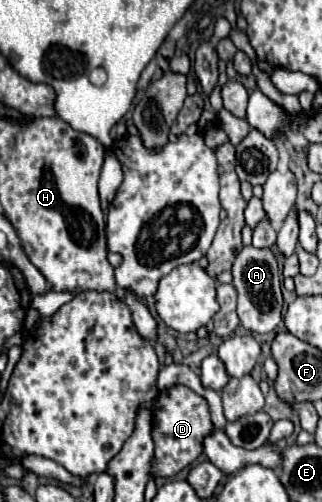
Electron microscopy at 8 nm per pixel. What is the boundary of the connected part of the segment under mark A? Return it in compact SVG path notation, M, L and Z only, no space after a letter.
M243 247L233 263L233 285L237 289L237 315L241 325L251 333L269 333L283 321L283 297L279 289L279 269L271 249Z

